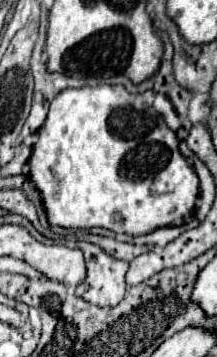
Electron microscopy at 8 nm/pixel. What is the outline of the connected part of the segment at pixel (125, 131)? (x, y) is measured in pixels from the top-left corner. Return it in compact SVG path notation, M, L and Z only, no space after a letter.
M123 85L63 89L51 101L29 167L29 177L41 193L47 221L65 229L105 227L115 233L145 235L159 227L181 225L199 195L199 179L179 153L177 135L167 127L161 113L153 109L153 91L133 95Z

